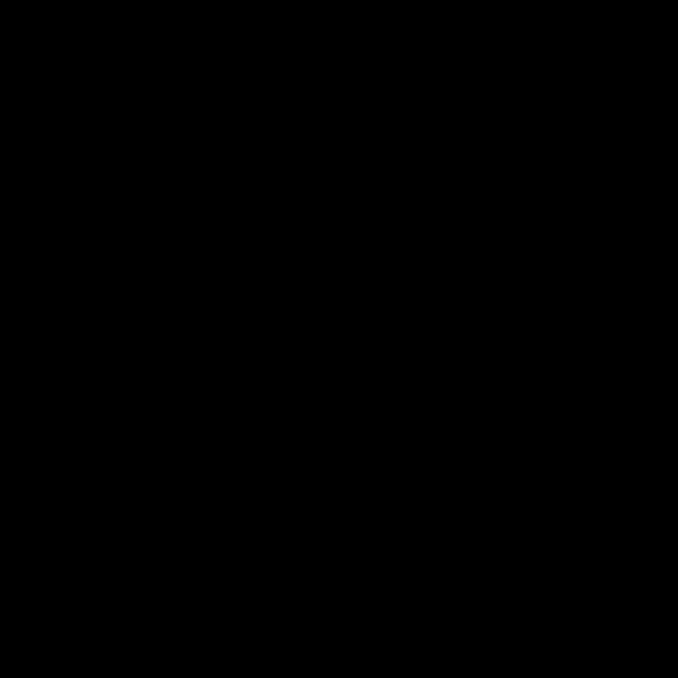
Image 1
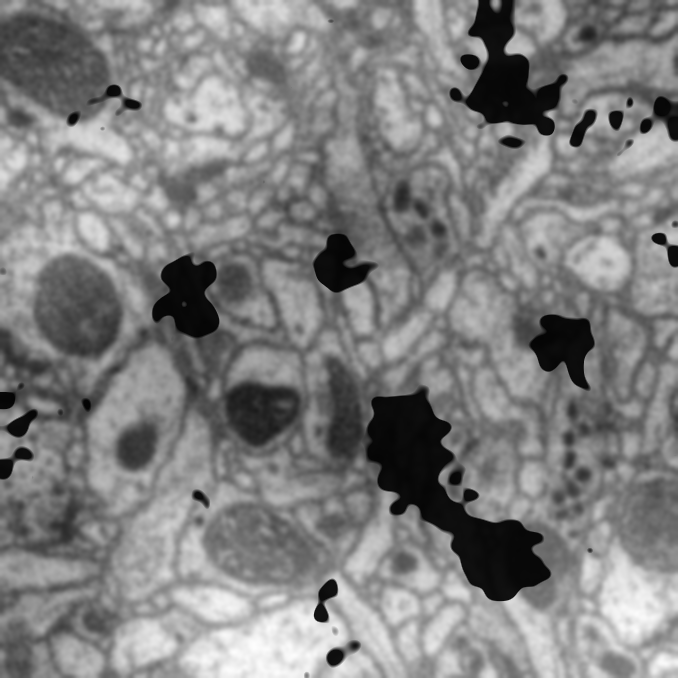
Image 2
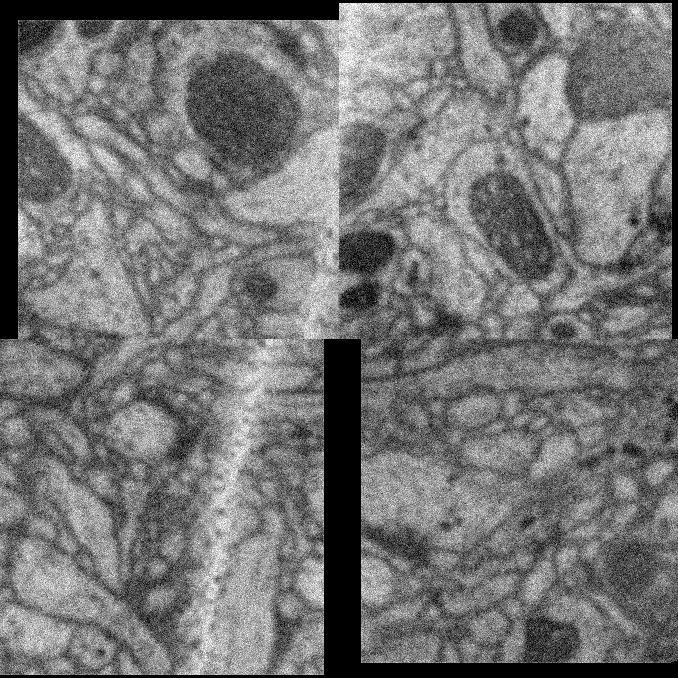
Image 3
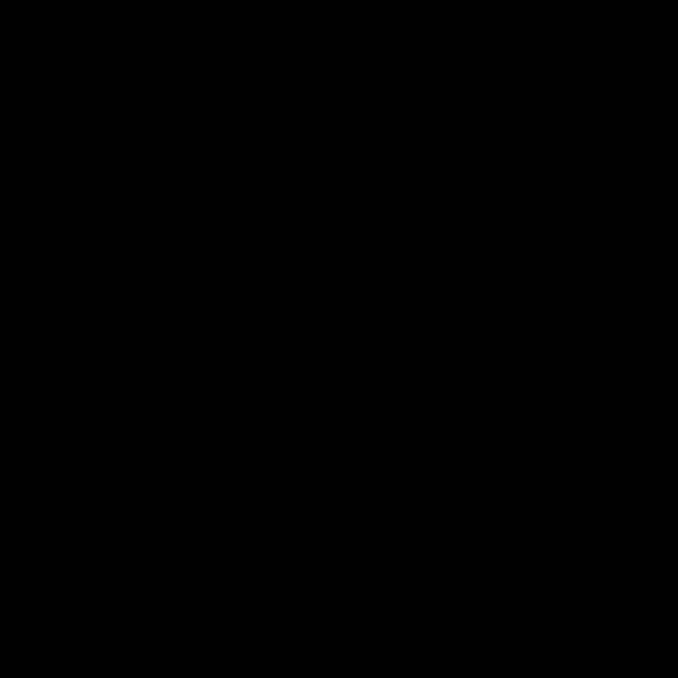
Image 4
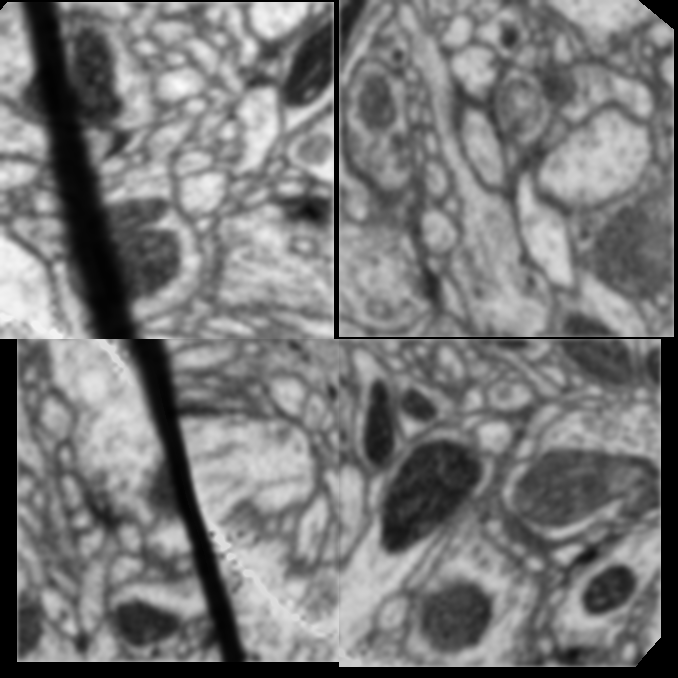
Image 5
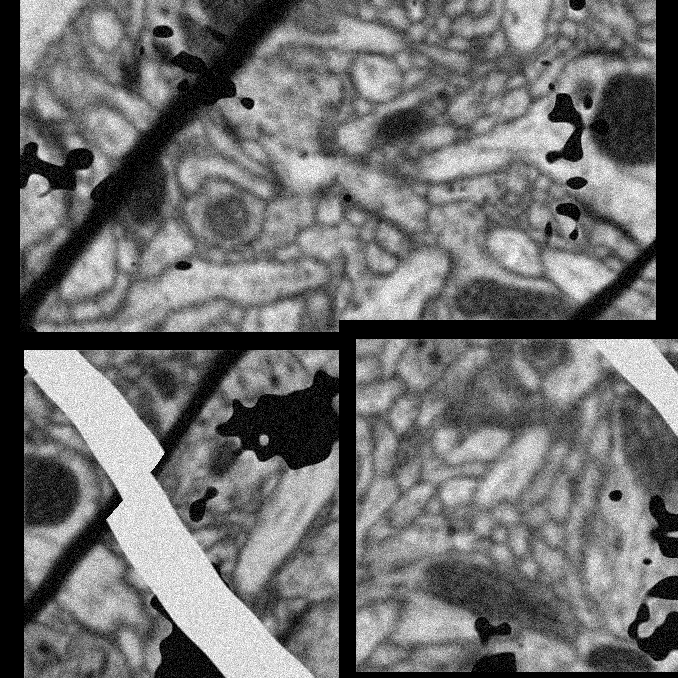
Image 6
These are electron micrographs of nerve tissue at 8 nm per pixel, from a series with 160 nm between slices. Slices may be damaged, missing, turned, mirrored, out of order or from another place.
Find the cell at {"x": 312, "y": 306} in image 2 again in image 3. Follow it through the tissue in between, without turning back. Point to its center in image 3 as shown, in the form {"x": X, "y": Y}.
{"x": 282, "y": 326}

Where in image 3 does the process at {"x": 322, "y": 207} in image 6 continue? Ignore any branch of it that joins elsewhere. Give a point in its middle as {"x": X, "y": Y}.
{"x": 522, "y": 300}

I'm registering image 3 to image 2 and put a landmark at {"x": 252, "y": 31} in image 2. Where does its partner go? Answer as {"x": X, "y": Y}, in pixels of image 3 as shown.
{"x": 42, "y": 338}

